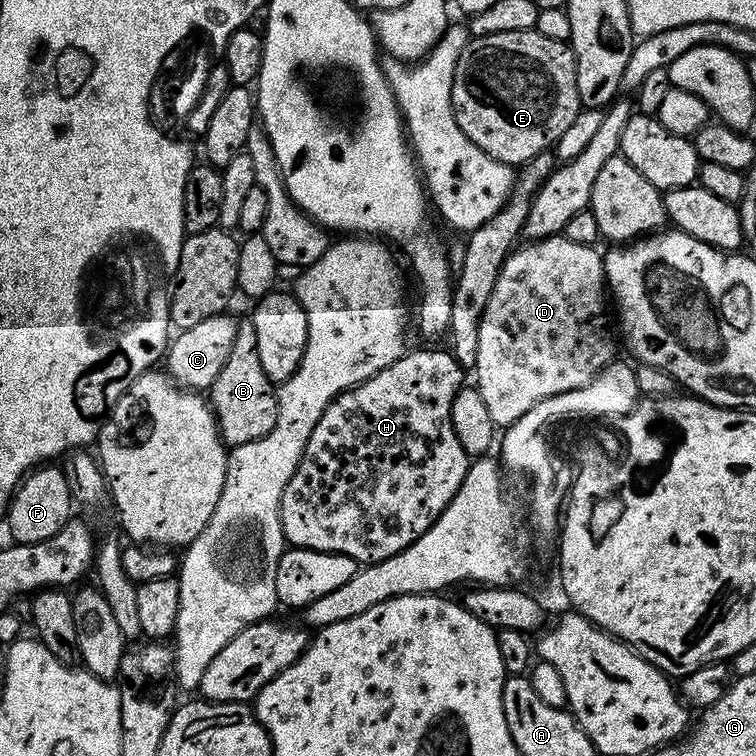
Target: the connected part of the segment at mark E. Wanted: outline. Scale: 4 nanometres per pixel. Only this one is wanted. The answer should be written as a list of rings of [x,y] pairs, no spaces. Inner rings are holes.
[[[533,29],[486,33],[485,36],[469,39],[468,44],[462,50],[462,54],[456,63],[454,82],[452,83],[452,102],[458,126],[462,128],[462,133],[466,134],[471,142],[474,142],[475,146],[484,150],[490,158],[494,158],[500,163],[511,166],[518,166],[518,164],[520,164],[519,166],[527,165],[529,160],[533,160],[538,154],[547,152],[555,146],[582,111],[582,105],[578,98],[578,82],[576,81],[576,56],[572,53],[571,47],[565,41],[544,37],[542,33]]]

